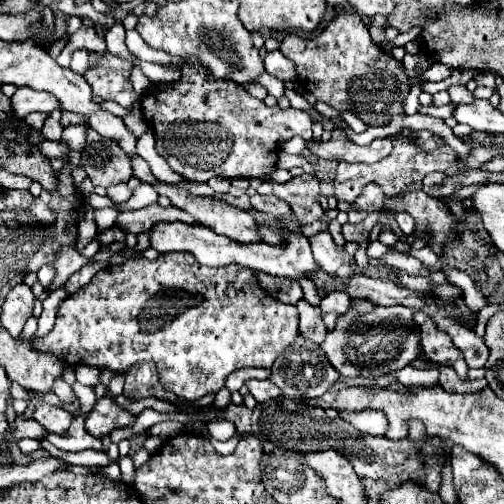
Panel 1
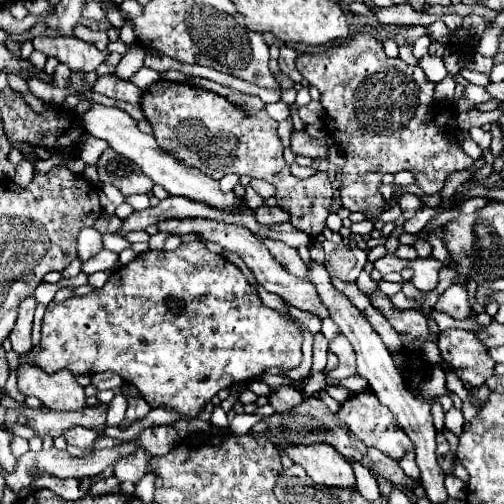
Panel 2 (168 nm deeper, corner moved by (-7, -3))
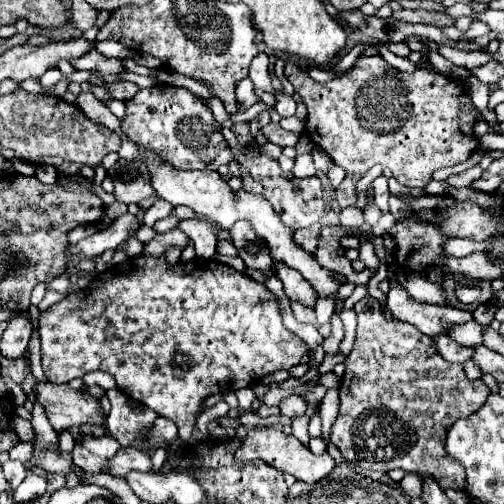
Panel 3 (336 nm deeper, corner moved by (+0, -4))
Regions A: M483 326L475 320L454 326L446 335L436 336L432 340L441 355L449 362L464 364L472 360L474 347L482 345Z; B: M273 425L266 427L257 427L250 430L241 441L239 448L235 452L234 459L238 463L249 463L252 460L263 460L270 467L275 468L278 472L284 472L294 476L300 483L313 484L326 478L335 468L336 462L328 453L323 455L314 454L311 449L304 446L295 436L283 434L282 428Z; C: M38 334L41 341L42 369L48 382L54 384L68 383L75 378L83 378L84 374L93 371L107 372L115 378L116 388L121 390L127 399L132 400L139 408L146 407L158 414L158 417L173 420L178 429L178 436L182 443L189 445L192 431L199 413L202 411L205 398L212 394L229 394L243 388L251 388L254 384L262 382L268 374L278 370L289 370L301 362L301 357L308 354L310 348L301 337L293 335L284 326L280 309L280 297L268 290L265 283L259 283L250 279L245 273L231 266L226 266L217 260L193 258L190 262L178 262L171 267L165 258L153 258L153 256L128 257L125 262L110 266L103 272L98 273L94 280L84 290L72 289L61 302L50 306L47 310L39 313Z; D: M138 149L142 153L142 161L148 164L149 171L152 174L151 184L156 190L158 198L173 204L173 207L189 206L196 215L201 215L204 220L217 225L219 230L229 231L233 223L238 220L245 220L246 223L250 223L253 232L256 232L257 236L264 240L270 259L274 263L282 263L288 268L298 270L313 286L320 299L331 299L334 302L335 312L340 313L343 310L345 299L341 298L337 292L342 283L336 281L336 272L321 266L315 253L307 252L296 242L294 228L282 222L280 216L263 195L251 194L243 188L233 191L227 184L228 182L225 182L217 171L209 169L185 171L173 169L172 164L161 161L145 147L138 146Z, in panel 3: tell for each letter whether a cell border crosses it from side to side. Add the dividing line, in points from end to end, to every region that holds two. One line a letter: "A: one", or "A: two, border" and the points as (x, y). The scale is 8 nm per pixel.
A: two, border (446, 335), (448, 334), (459, 343), (472, 348)
B: one
C: one
D: one

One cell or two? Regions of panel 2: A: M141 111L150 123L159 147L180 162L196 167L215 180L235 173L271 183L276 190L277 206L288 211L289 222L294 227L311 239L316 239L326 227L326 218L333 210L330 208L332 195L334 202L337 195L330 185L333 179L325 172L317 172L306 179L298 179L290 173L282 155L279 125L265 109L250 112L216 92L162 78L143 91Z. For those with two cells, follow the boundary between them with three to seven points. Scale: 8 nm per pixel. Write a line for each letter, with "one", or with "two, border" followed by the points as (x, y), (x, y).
A: one

